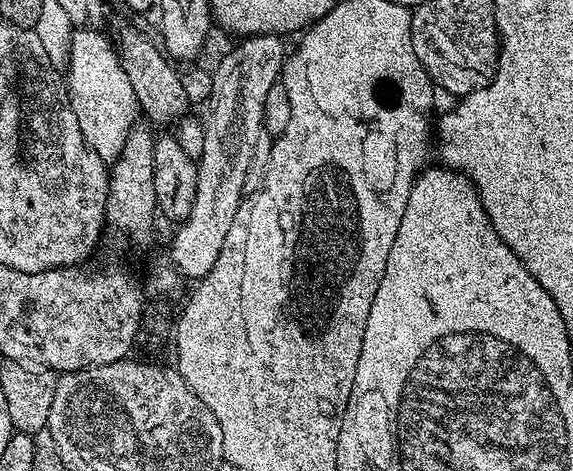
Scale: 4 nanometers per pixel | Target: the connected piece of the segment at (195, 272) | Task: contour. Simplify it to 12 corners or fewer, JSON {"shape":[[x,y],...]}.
{"shape":[[246,37],[213,74],[195,204],[173,234],[182,279],[235,230],[253,139],[287,49]]}

